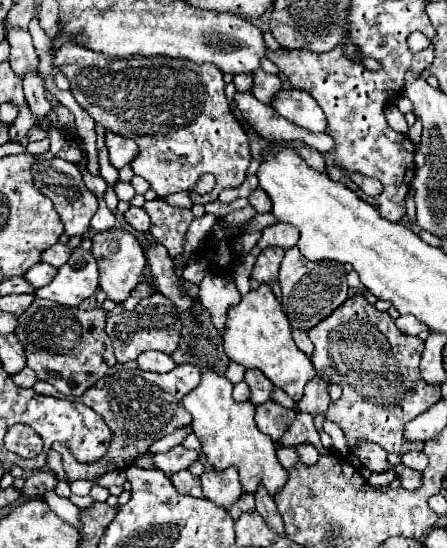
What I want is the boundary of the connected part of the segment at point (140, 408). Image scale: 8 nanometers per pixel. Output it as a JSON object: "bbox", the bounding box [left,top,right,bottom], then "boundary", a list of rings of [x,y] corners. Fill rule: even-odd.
{"bbox":[55,361,201,481],"boundary":[[[135,361],[113,365],[103,379],[99,379],[87,393],[83,393],[77,401],[95,409],[107,423],[109,431],[113,431],[113,443],[109,443],[109,451],[97,463],[79,463],[73,453],[63,445],[55,442],[55,449],[63,457],[63,467],[67,471],[69,481],[89,479],[95,481],[107,471],[127,469],[139,455],[145,455],[149,447],[161,437],[173,433],[179,427],[191,423],[189,411],[183,407],[183,397],[187,391],[193,391],[201,381],[201,371],[195,365],[177,365],[169,373],[147,373],[137,367]]]}

